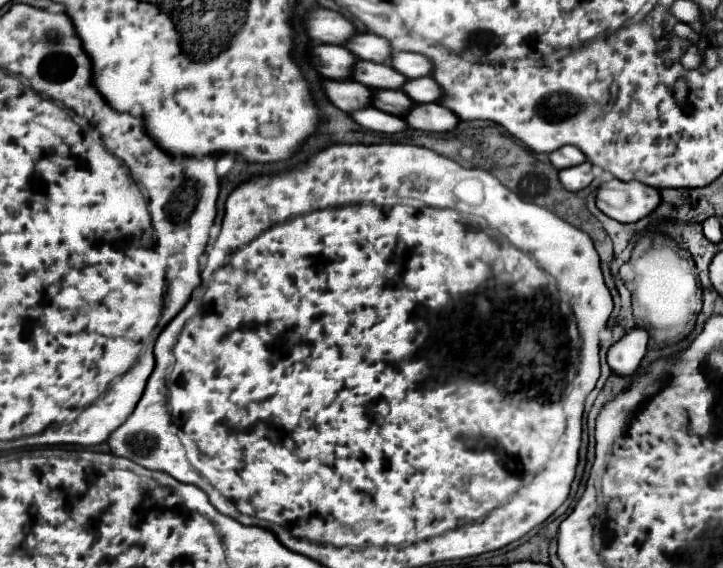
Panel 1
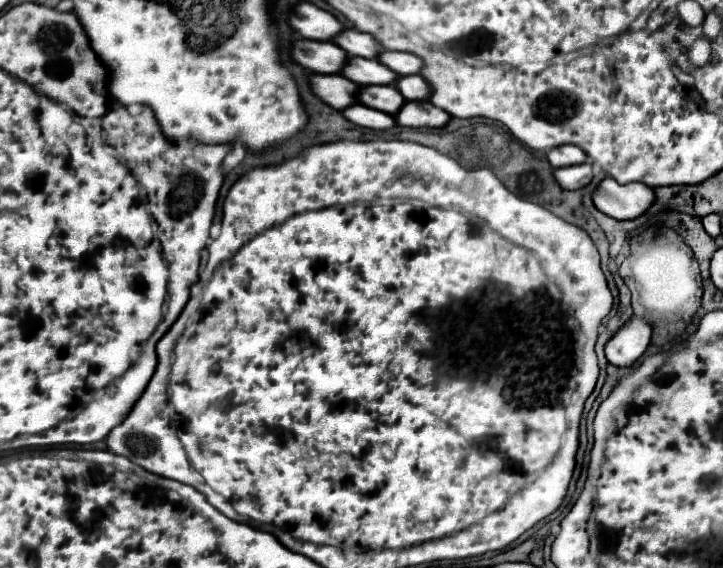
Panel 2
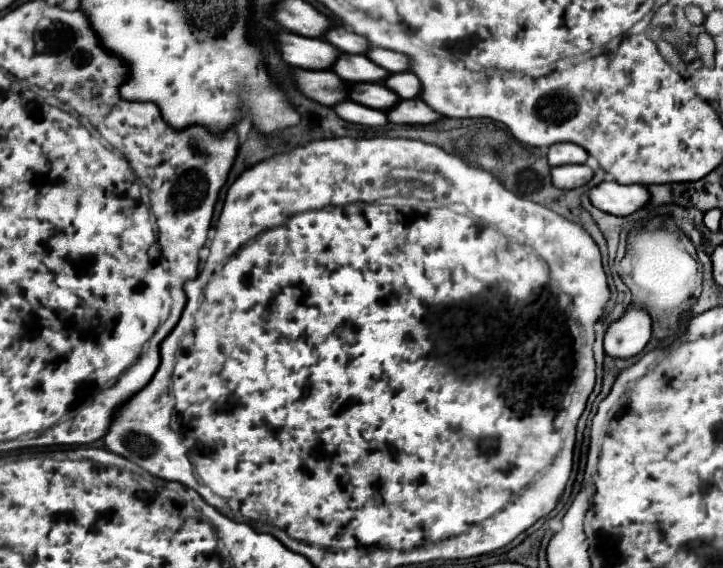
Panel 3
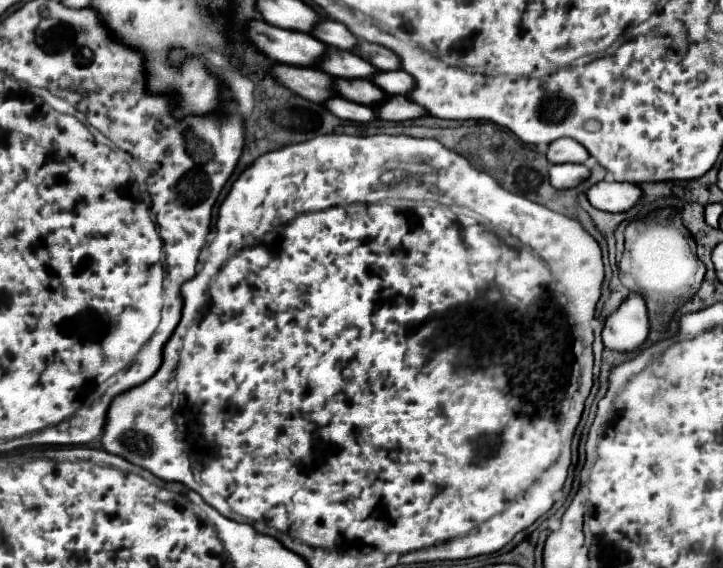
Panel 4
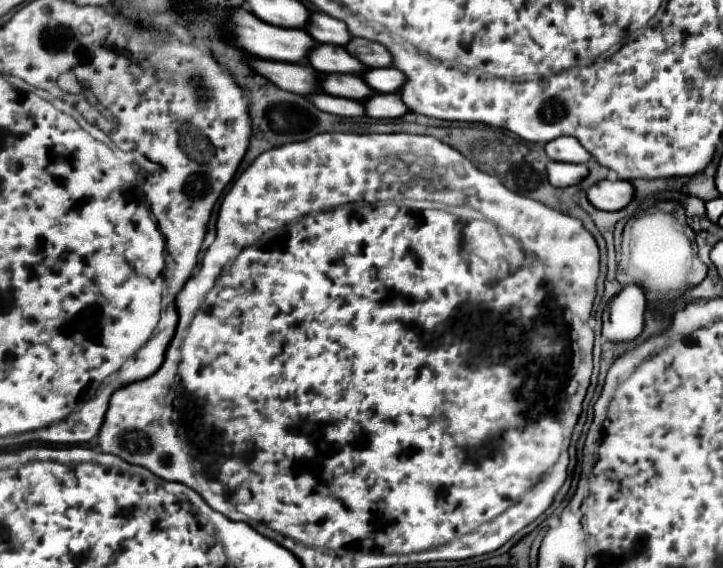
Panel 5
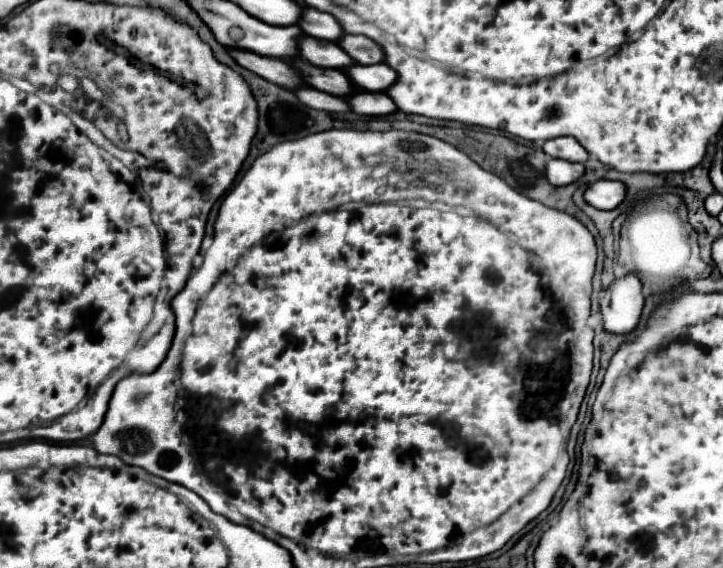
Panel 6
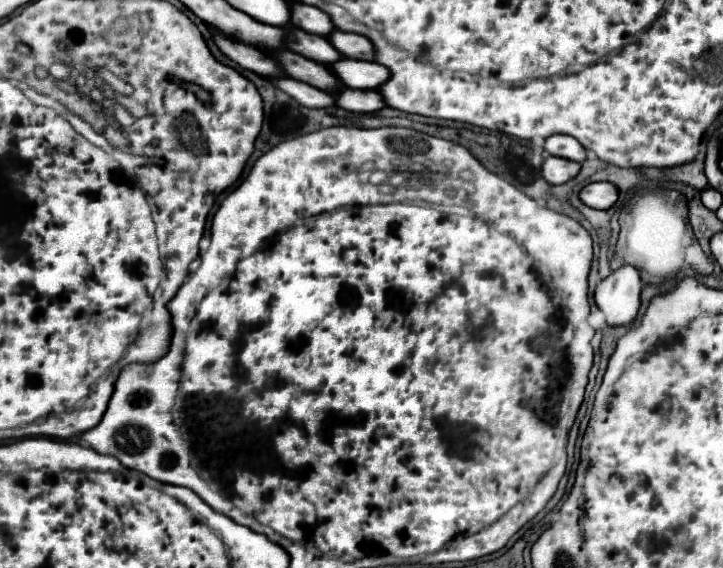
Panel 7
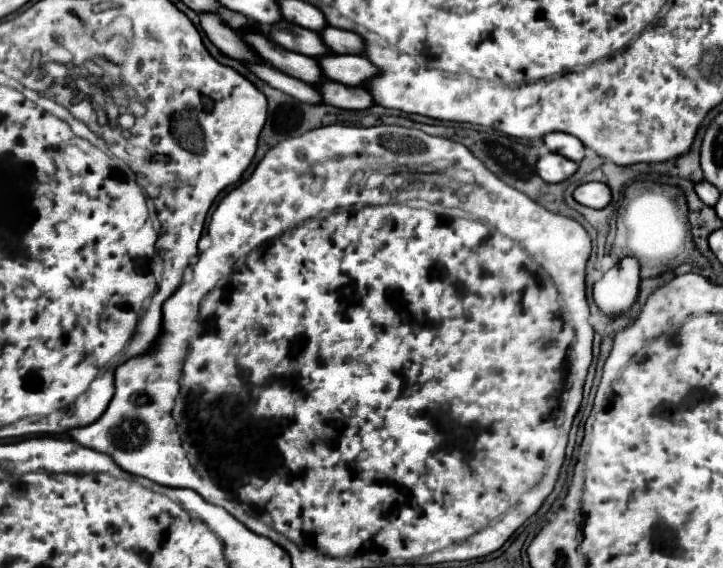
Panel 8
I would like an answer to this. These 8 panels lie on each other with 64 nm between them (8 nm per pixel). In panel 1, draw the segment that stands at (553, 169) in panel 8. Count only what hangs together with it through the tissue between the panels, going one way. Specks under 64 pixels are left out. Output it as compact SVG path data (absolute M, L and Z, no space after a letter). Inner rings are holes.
M584 162L580 166L564 168L564 170L558 172L558 178L560 178L560 182L566 190L578 192L578 190L590 186L590 182L592 182L592 164Z

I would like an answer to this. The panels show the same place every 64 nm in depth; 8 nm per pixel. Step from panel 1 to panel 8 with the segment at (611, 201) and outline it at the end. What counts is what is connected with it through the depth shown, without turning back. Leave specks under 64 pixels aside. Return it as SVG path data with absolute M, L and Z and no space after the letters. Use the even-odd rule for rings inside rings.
M586 182L574 190L574 200L588 208L604 208L610 202L610 188L602 182Z

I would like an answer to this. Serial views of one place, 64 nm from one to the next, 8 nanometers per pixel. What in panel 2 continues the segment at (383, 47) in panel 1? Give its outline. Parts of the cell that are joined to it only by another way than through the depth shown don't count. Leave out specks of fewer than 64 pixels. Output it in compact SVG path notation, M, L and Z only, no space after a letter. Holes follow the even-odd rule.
M342 30L334 38L334 44L338 44L348 56L376 58L380 52L380 46L372 36L368 36L364 32L356 32L356 30Z

